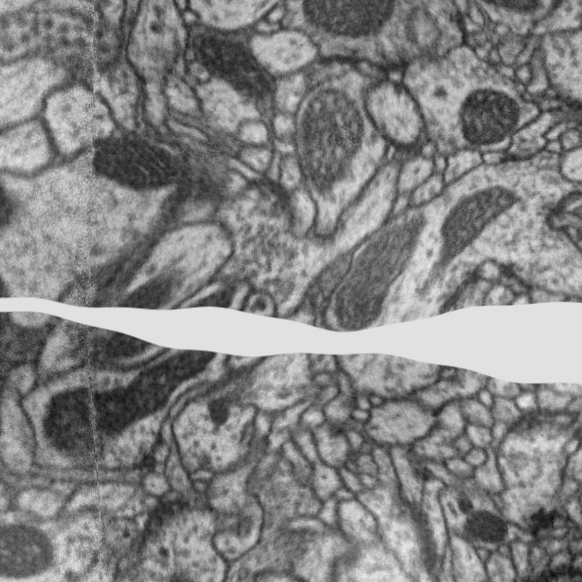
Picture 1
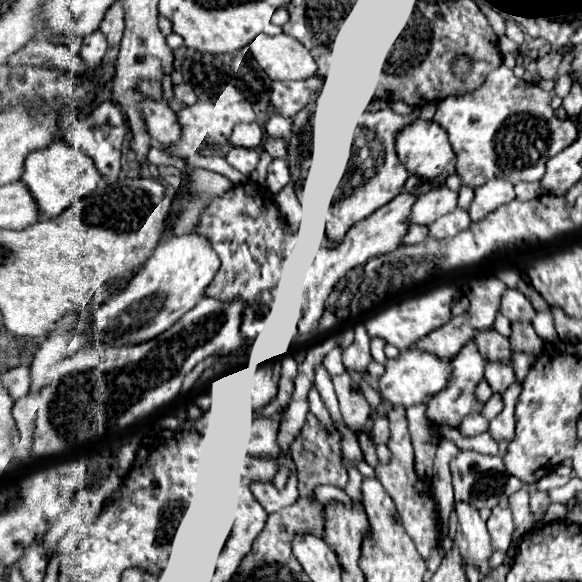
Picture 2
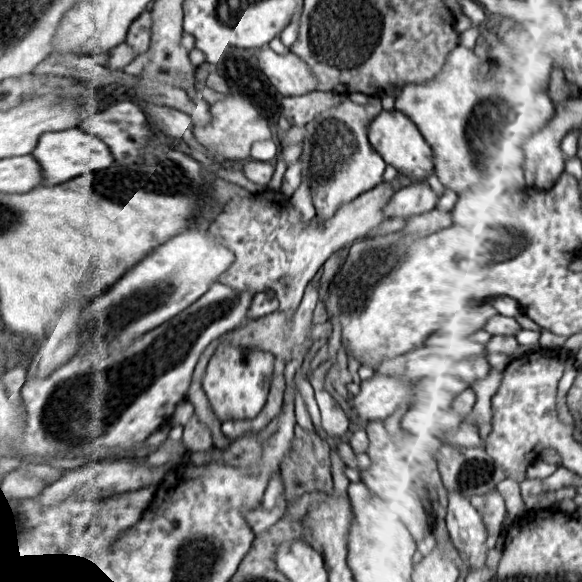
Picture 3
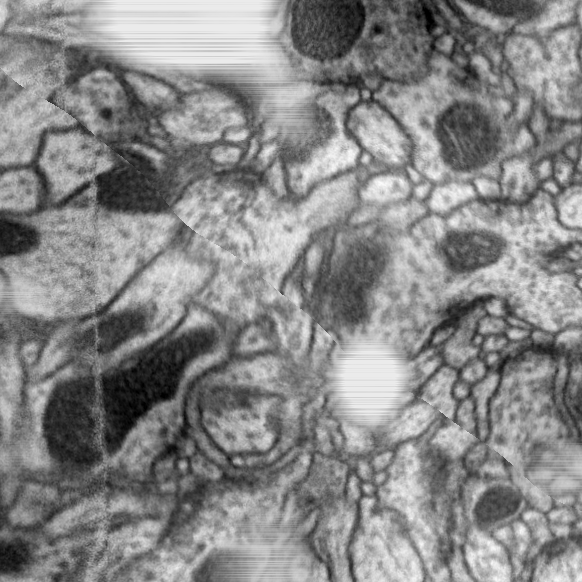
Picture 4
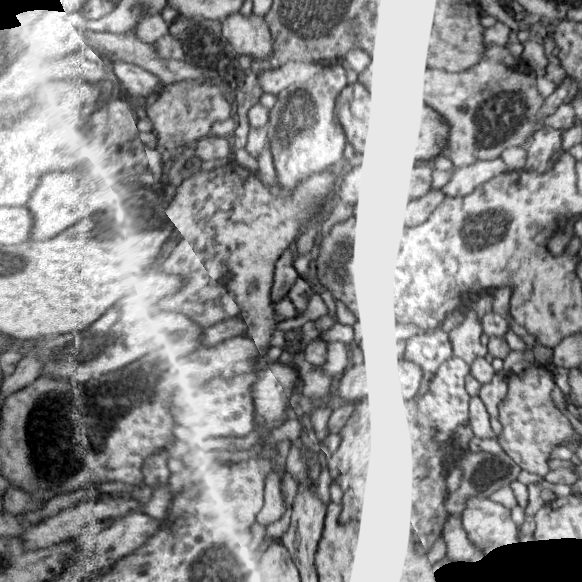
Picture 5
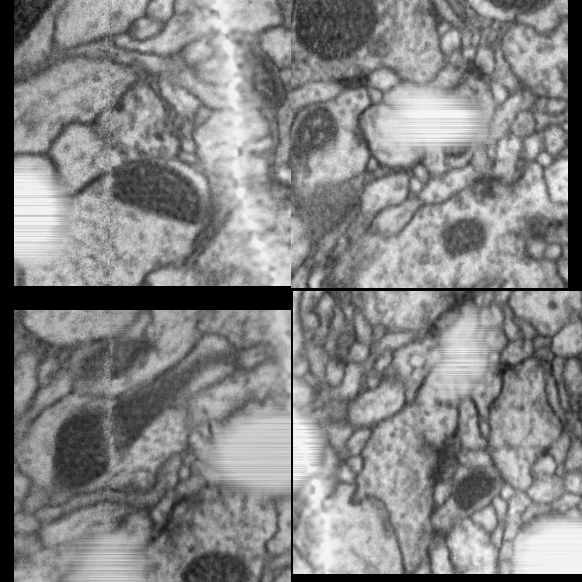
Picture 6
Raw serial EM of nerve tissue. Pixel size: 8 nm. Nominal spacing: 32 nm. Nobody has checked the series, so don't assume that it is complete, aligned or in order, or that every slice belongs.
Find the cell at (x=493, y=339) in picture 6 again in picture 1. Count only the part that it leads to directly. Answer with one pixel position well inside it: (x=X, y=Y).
(x=506, y=412)

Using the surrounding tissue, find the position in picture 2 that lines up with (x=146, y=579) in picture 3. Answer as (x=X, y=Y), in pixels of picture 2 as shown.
(x=129, y=544)

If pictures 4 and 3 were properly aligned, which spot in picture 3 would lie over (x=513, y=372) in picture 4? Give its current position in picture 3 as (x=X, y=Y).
(x=518, y=374)

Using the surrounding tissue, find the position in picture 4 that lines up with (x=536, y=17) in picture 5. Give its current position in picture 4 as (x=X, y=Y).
(x=481, y=29)

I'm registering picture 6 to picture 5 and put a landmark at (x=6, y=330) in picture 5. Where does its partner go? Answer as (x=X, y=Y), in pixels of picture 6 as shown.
(x=41, y=336)

